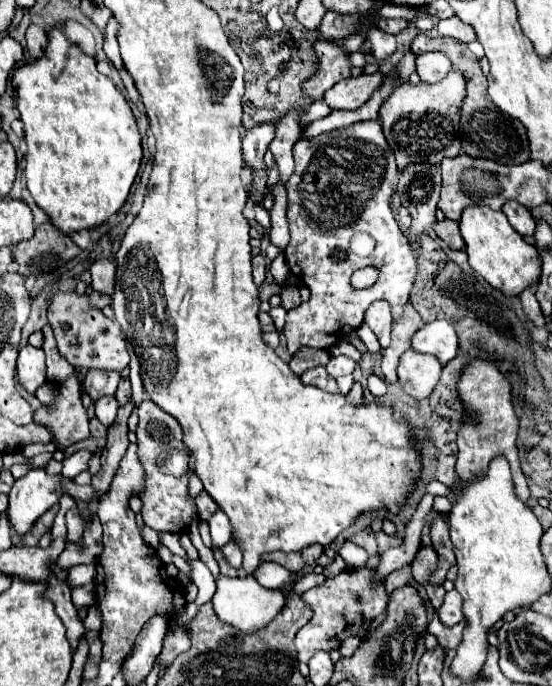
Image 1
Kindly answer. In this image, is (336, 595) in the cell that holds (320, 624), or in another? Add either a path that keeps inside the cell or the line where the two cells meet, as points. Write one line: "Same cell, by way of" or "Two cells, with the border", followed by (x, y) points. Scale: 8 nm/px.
Same cell, by way of (325, 608)

